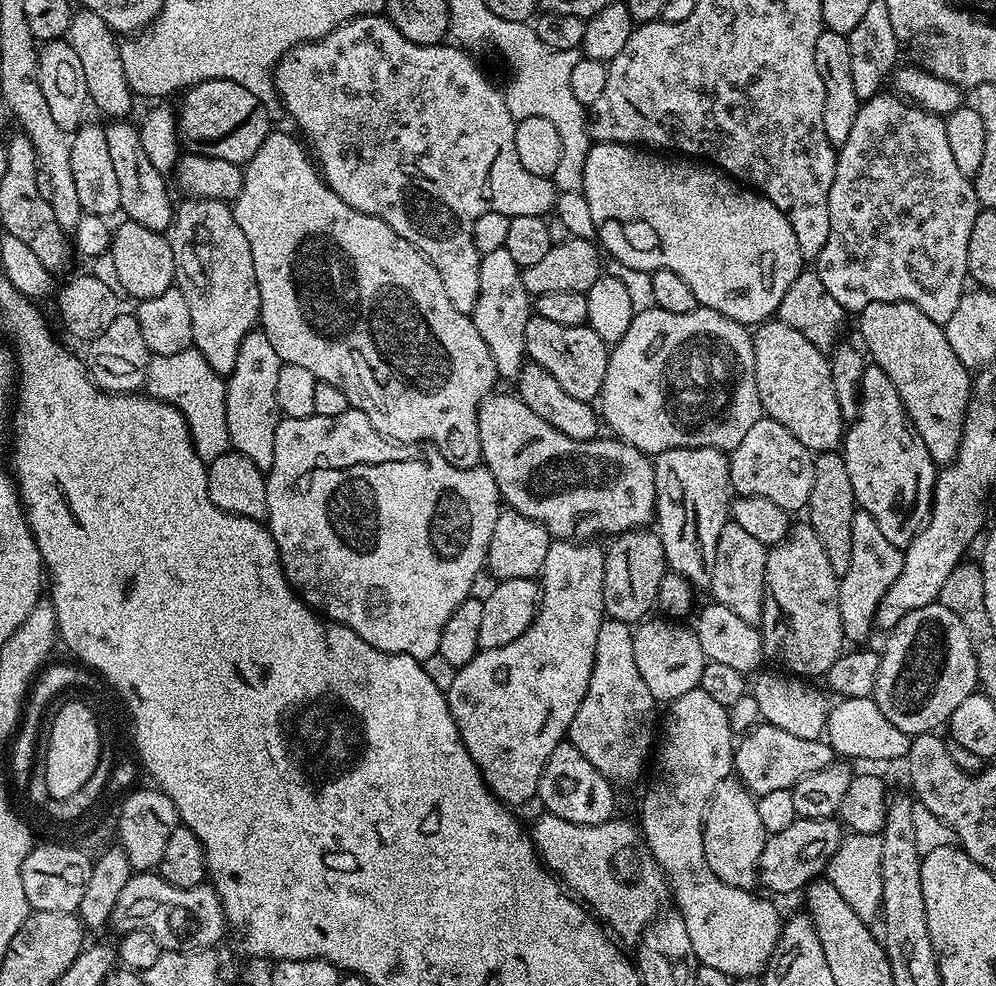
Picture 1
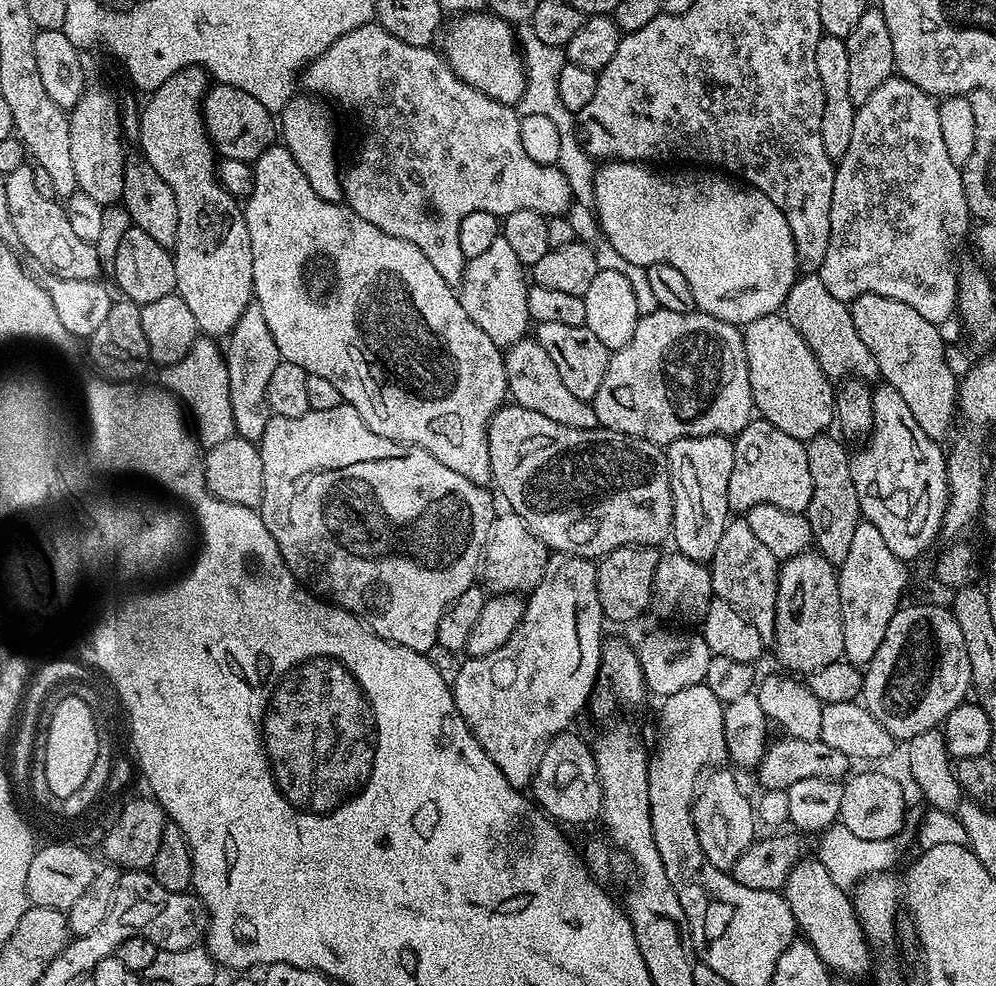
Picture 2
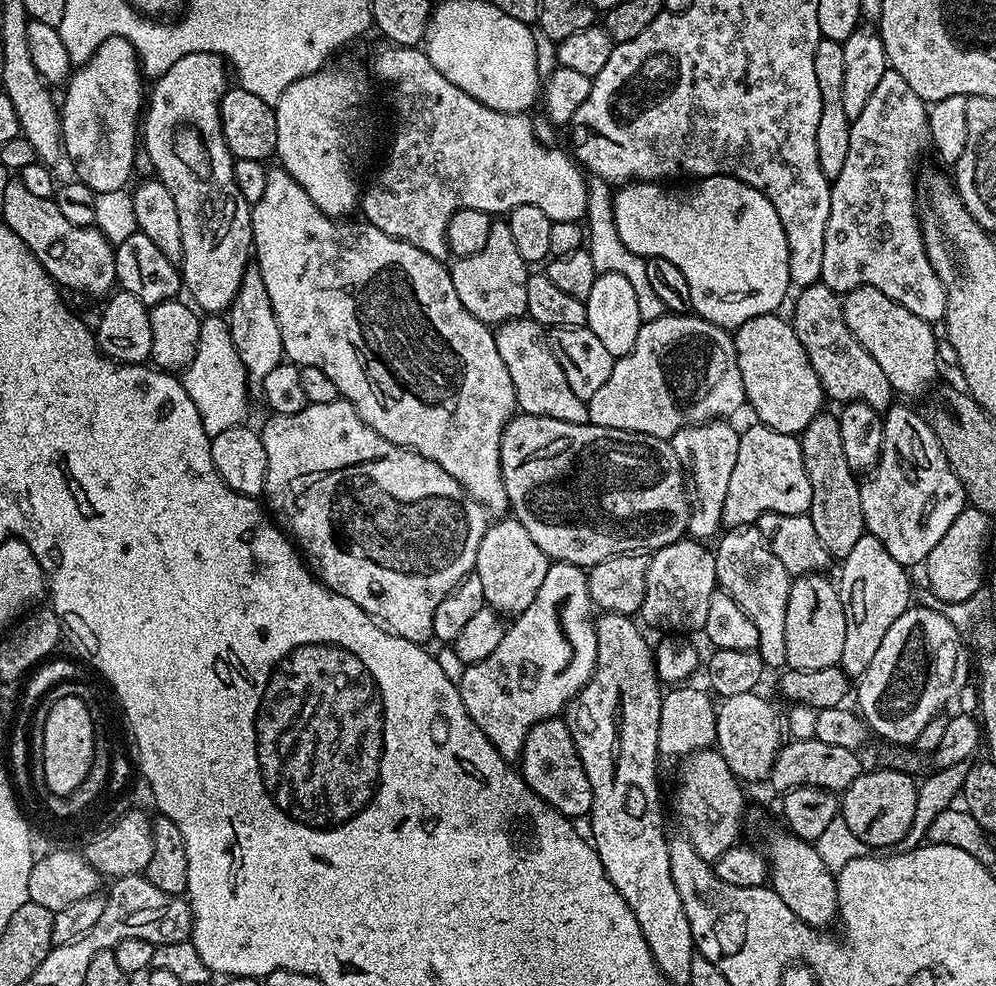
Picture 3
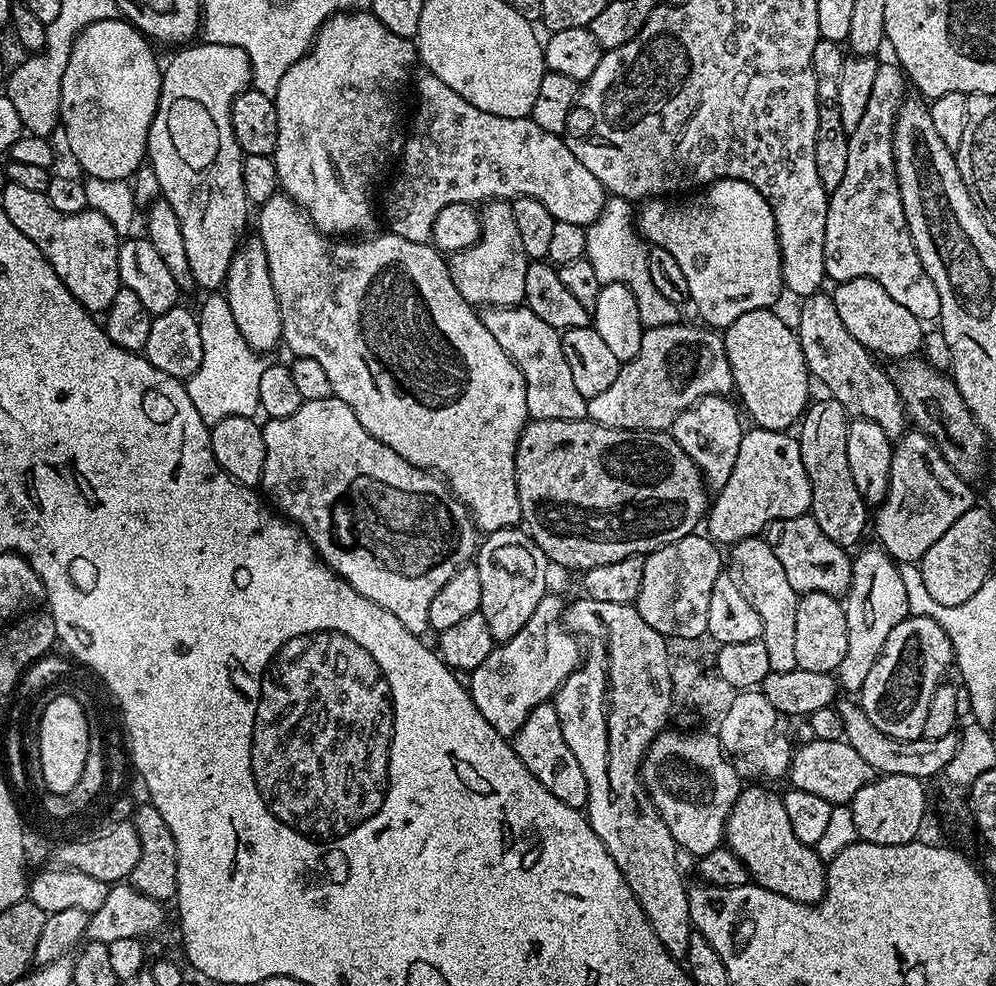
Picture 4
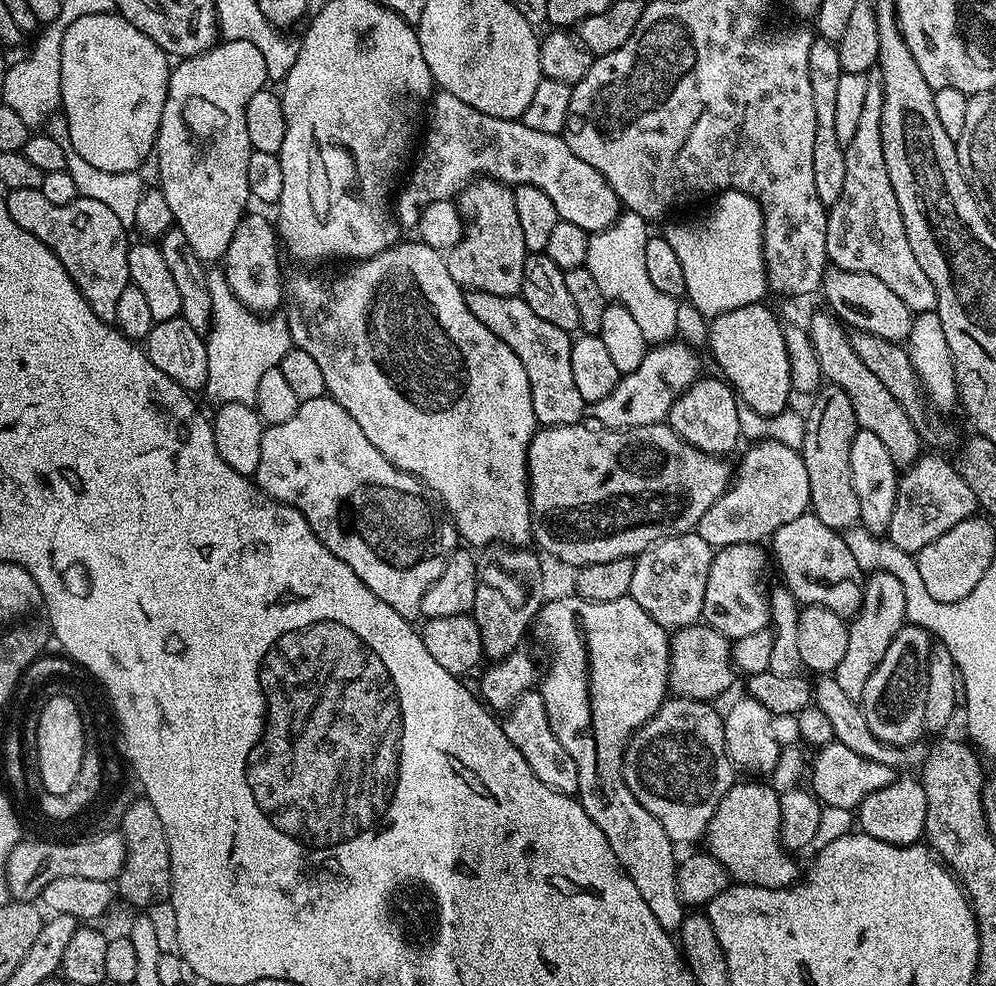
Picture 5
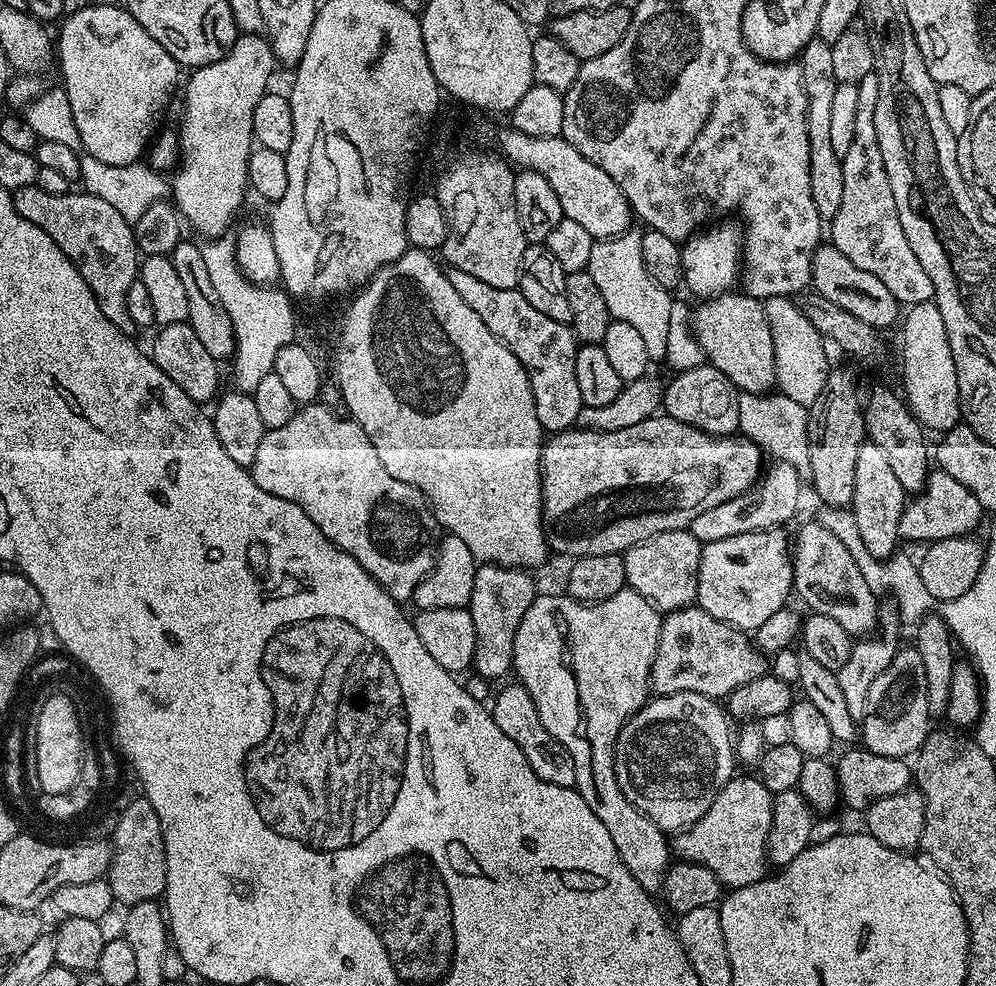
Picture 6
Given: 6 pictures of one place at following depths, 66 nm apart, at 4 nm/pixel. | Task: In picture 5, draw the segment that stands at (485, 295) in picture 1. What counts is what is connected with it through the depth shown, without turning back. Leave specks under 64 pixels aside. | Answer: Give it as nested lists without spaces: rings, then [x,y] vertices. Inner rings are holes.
[[[477,178],[458,193],[455,201],[464,220],[464,236],[446,253],[450,278],[454,278],[454,282],[458,282],[465,290],[499,296],[519,296],[524,260],[529,250],[526,242],[522,242],[522,225],[518,222],[518,209],[514,207],[513,189],[498,180]]]

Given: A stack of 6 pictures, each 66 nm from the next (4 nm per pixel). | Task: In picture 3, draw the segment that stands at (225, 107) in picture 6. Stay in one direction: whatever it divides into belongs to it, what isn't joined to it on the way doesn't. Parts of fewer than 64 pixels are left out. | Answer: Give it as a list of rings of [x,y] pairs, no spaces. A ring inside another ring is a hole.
[[[186,54],[186,58],[178,58],[166,74],[155,77],[153,84],[156,85],[153,88],[151,85],[142,116],[142,148],[150,154],[155,179],[161,180],[174,197],[178,223],[182,225],[182,258],[178,262],[182,284],[192,295],[191,303],[204,314],[224,314],[232,307],[254,252],[252,210],[236,185],[234,157],[226,146],[220,121],[220,99],[230,84],[227,75],[226,62],[218,54]]]

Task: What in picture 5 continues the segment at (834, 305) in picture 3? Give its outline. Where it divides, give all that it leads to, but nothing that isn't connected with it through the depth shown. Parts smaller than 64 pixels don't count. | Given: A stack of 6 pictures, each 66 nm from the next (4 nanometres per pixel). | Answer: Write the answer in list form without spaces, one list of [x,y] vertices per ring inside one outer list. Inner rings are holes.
[[[823,311],[814,313],[806,322],[808,336],[813,344],[814,354],[817,355],[823,379],[846,390],[854,406],[857,425],[870,430],[870,434],[875,434],[881,439],[886,445],[886,450],[890,450],[890,458],[894,458],[897,469],[909,468],[922,455],[922,441],[914,422],[910,422],[910,414],[906,414],[906,410],[898,406],[898,398],[894,398],[894,394],[890,394],[890,390],[882,386],[882,381],[862,363],[862,358],[858,358],[845,325],[837,320],[831,311]]]

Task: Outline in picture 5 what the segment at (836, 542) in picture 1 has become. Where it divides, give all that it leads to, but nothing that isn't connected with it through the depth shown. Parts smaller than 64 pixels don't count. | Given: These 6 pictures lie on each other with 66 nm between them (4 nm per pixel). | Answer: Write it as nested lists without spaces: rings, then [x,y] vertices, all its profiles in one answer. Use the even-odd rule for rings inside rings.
[[[833,383],[821,387],[814,399],[812,409],[804,416],[804,441],[798,450],[806,466],[806,478],[810,478],[810,512],[826,526],[847,530],[860,518],[858,494],[854,494],[854,482],[850,482],[850,446],[858,431],[854,406],[846,390]]]

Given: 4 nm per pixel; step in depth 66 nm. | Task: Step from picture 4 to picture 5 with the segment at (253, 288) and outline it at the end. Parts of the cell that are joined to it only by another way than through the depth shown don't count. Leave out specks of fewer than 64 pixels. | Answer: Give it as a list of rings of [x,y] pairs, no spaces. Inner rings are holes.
[[[245,211],[244,216],[234,226],[234,238],[230,238],[230,246],[222,261],[222,271],[230,290],[252,312],[272,314],[281,307],[285,299],[285,279],[280,278],[280,254],[278,248],[278,232],[260,212]]]

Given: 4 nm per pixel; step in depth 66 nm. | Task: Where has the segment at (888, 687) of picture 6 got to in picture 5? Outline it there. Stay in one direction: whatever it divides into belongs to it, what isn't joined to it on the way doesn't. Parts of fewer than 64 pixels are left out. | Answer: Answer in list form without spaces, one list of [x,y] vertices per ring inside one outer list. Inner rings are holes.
[[[905,623],[902,630],[890,642],[882,662],[866,678],[866,690],[862,707],[870,730],[882,742],[906,745],[925,735],[923,712],[926,710],[926,686],[928,685],[928,658],[933,650],[934,640],[924,628]]]

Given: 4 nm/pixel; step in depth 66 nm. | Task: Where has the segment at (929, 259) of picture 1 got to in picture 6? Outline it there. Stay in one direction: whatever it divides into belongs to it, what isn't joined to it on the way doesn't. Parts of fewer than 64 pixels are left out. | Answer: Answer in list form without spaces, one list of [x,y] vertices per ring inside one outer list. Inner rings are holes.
[[[875,72],[866,74],[856,85],[858,90],[858,114],[854,114],[854,143],[846,150],[842,166],[842,206],[838,206],[838,214],[830,222],[832,236],[830,242],[858,270],[866,270],[866,274],[874,274],[890,294],[899,300],[901,305],[921,304],[934,297],[934,282],[930,282],[930,274],[922,270],[918,258],[914,258],[914,250],[910,250],[910,242],[906,242],[906,230],[902,230],[902,222],[898,218],[898,206],[894,206],[894,190],[890,190],[890,178],[886,178],[886,165],[882,162],[882,150],[878,150],[878,130],[874,130],[874,106],[878,106],[878,78]]]

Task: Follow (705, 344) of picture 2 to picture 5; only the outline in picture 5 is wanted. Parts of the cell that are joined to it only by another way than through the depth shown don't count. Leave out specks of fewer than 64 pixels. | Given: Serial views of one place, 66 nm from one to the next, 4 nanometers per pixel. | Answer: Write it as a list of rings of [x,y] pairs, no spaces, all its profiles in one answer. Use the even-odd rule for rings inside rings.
[[[676,343],[649,347],[642,364],[633,373],[621,375],[614,390],[590,406],[591,419],[602,428],[637,428],[667,421],[670,406],[702,376],[699,354],[688,344]]]

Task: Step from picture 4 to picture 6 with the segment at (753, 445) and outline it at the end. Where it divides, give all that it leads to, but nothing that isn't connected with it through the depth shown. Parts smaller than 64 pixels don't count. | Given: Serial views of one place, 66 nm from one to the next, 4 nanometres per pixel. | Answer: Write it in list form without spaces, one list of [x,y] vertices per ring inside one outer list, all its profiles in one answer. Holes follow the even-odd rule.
[[[776,462],[773,465],[769,472],[767,469],[763,473],[762,479],[749,492],[743,492],[730,502],[722,502],[722,506],[710,506],[710,510],[702,510],[702,514],[694,517],[690,525],[694,538],[705,545],[722,542],[722,538],[734,538],[734,534],[750,534],[787,525],[787,520],[800,508],[802,477],[790,464]]]

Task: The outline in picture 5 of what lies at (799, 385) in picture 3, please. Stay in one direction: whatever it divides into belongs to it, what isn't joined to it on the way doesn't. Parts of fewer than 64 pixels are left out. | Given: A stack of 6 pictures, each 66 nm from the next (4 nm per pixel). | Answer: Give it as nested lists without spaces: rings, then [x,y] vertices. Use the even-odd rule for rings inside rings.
[[[761,302],[750,306],[738,306],[738,310],[730,310],[721,316],[711,317],[708,328],[708,348],[721,368],[723,379],[732,385],[739,399],[746,406],[758,410],[763,416],[773,416],[789,407],[788,399],[794,396],[791,380],[791,364],[787,354],[785,325],[767,308],[767,303]]]

